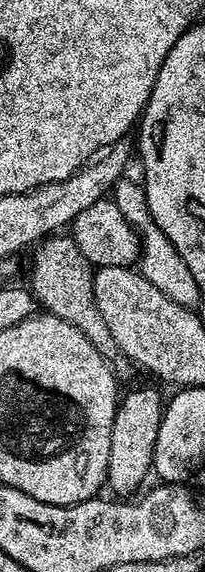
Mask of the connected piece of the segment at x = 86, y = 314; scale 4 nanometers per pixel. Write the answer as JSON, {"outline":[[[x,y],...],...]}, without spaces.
{"outline":[[[50,235],[40,242],[32,253],[33,274],[30,275],[27,285],[36,304],[44,312],[53,313],[59,319],[71,323],[71,327],[79,327],[79,331],[83,331],[83,335],[91,339],[95,351],[99,351],[99,355],[106,357],[118,378],[125,379],[125,376],[135,369],[134,362],[121,352],[115,343],[115,335],[111,335],[111,330],[107,327],[107,322],[103,320],[103,315],[99,315],[99,307],[95,303],[95,291],[93,290],[95,269],[84,258],[72,236]]]}

